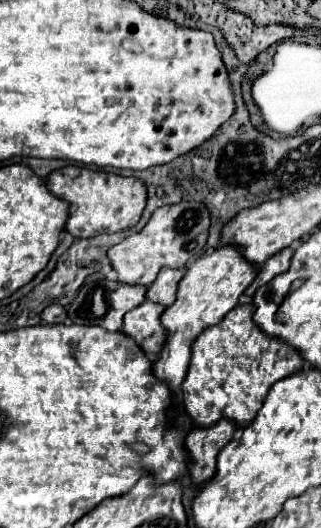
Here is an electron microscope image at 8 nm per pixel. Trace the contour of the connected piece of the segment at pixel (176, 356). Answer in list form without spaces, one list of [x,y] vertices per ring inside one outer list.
[[[231,244],[215,248],[211,254],[199,256],[195,262],[189,264],[185,278],[179,282],[177,300],[173,306],[169,306],[161,318],[163,326],[169,332],[169,338],[161,350],[159,360],[153,364],[153,372],[157,378],[165,380],[169,388],[173,390],[175,408],[179,406],[179,386],[187,374],[189,358],[191,358],[191,344],[203,332],[203,328],[219,324],[223,316],[233,310],[239,302],[239,296],[251,286],[255,276],[259,274],[259,266],[253,266],[247,262],[239,250]]]

